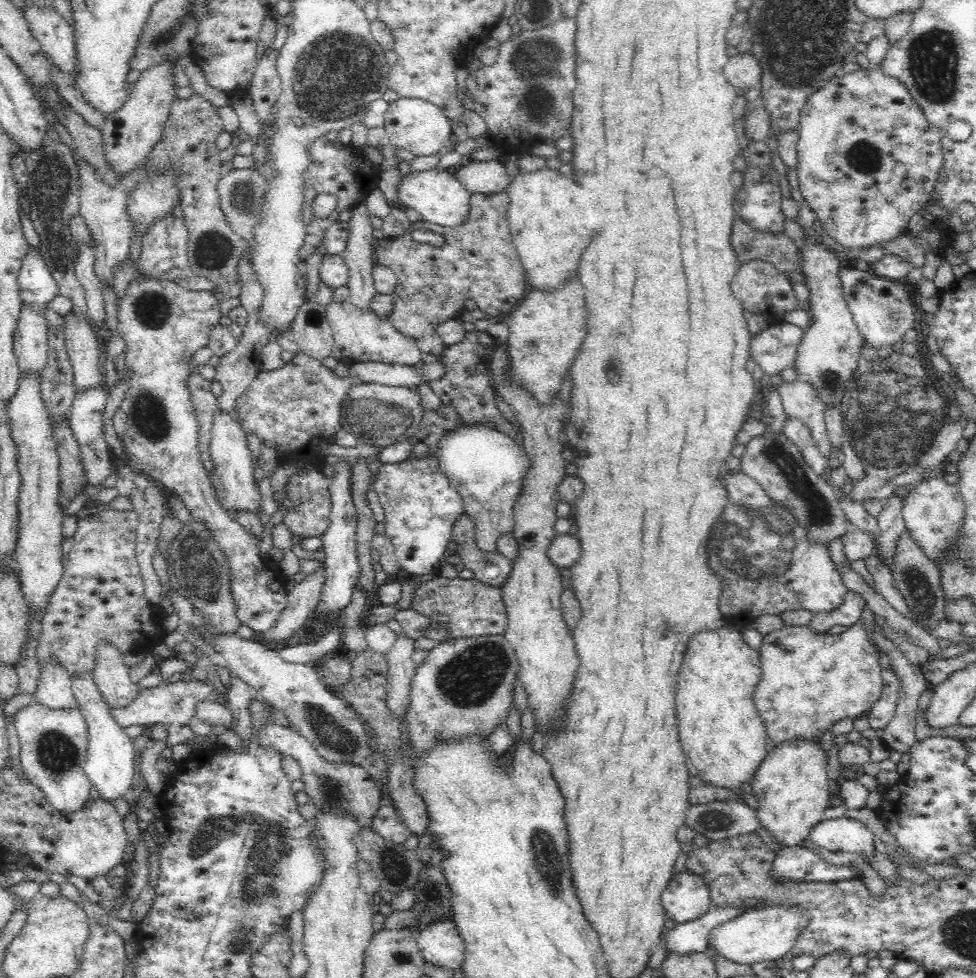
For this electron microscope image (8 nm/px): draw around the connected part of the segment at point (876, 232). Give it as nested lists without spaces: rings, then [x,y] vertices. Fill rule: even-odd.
[[[872,68],[868,72],[860,70],[854,74],[846,74],[834,80],[828,80],[823,87],[813,92],[805,102],[804,108],[800,113],[799,120],[799,141],[797,144],[797,174],[799,176],[799,191],[806,198],[806,202],[810,204],[810,208],[816,212],[824,232],[836,240],[840,244],[842,250],[850,250],[856,252],[858,248],[872,247],[874,244],[888,243],[888,240],[895,239],[904,232],[907,227],[908,220],[918,213],[929,202],[928,194],[932,192],[932,186],[938,178],[938,172],[942,167],[942,152],[940,152],[940,130],[938,127],[928,123],[924,112],[920,109],[920,104],[916,103],[904,83],[890,75],[884,75],[880,72],[880,68]]]

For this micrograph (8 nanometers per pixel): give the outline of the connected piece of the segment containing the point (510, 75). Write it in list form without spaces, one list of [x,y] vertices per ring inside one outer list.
[[[575,17],[556,19],[547,27],[535,31],[522,31],[520,35],[512,35],[510,40],[499,46],[499,55],[493,66],[482,66],[475,76],[477,88],[468,105],[480,118],[484,118],[488,134],[492,136],[492,144],[500,140],[520,140],[530,142],[532,138],[550,138],[556,142],[559,138],[569,136],[573,106],[573,92],[576,88],[575,78]]]

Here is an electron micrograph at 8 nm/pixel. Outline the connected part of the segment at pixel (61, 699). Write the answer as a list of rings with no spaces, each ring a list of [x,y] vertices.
[[[51,658],[39,667],[40,675],[33,694],[35,700],[48,708],[77,708],[68,671]]]

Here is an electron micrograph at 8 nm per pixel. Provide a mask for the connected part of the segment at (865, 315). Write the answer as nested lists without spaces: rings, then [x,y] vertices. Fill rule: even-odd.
[[[847,266],[840,270],[840,281],[844,287],[846,303],[853,315],[853,322],[862,340],[872,349],[876,349],[878,356],[891,356],[891,347],[902,342],[906,332],[915,330],[916,315],[920,311],[906,292],[906,283],[878,277],[870,270],[849,269]]]

